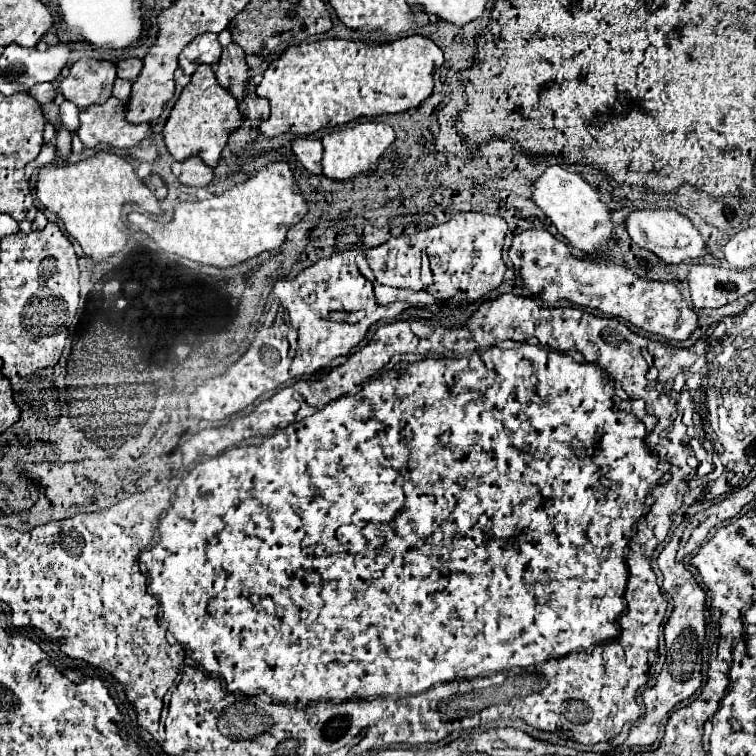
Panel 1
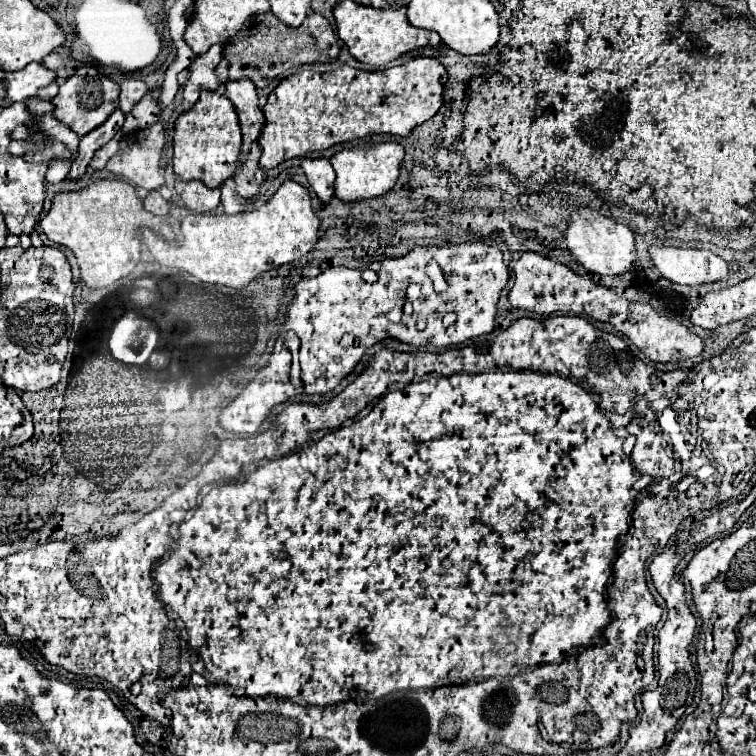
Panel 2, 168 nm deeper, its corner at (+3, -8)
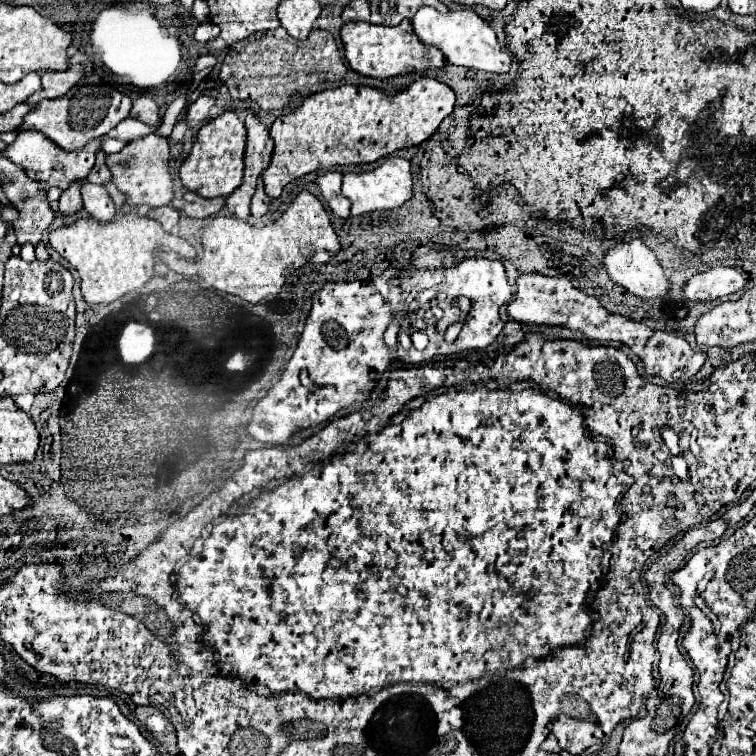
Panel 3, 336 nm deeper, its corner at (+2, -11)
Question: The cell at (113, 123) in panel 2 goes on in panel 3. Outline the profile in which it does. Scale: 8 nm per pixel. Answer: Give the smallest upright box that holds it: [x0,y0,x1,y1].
[57,182,83,216]

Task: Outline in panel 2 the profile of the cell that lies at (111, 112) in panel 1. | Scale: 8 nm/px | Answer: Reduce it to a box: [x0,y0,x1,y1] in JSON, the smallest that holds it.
[90,139,120,169]

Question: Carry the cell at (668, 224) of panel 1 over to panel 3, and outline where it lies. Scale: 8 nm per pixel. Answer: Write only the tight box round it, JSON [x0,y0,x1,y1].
[685,266,747,302]

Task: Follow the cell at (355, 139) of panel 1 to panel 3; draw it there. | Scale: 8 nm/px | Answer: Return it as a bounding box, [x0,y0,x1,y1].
[343,158,413,216]

